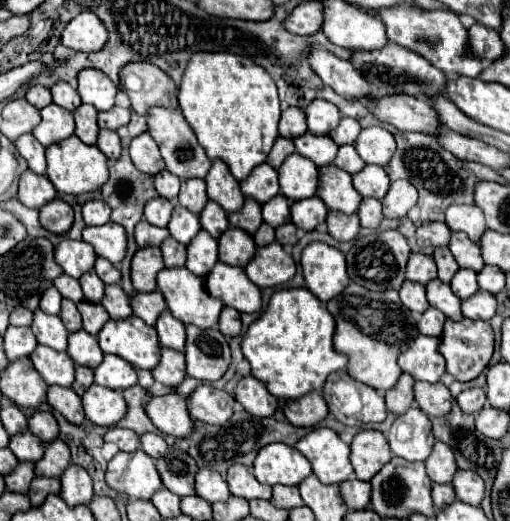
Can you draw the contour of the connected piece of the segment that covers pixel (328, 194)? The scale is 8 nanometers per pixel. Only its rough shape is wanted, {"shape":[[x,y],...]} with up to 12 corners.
{"shape":[[319,168],[317,196],[329,210],[355,214],[363,200],[351,174]]}

